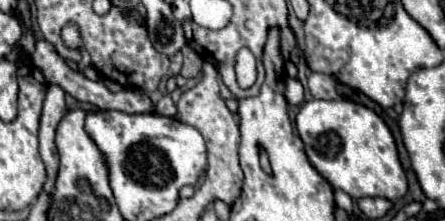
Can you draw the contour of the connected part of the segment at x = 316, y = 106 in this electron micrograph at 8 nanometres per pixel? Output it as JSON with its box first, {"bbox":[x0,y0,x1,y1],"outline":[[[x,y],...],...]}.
{"bbox":[295,99,407,201],"outline":[[[345,99],[309,101],[297,113],[295,125],[311,165],[333,189],[343,189],[353,199],[385,197],[389,201],[407,193],[407,175],[401,167],[394,137],[375,111]]]}

